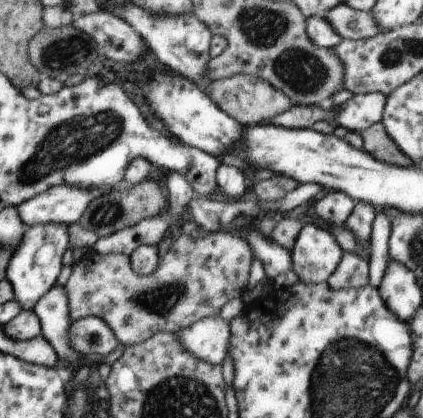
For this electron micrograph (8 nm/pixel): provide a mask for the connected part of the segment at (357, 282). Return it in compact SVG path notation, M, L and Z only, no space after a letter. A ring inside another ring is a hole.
M343 252L338 268L332 272L327 284L334 290L362 288L369 284L369 266L366 259Z

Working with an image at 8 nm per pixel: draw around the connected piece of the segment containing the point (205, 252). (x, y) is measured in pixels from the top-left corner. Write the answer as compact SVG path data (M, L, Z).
M233 230L204 233L204 236L196 240L182 233L172 242L172 246L168 248L166 256L158 264L154 273L142 276L132 270L130 255L122 253L102 255L92 249L79 262L71 266L71 276L65 285L70 318L72 321L88 316L102 318L114 332L116 339L124 345L142 344L152 336L156 336L158 332L178 333L198 320L220 317L222 308L230 300L243 296L250 280L252 255L246 240Z

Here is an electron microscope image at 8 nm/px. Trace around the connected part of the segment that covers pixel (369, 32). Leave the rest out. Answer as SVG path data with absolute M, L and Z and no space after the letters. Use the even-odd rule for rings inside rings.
M341 4L322 15L342 39L364 40L382 33L371 11L352 10Z

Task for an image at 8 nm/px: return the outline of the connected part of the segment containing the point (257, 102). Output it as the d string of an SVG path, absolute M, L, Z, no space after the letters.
M237 74L230 78L210 81L210 84L202 90L222 112L226 112L230 118L245 126L256 126L264 120L272 120L274 116L280 116L292 108L288 96L273 88L270 82L250 74Z

